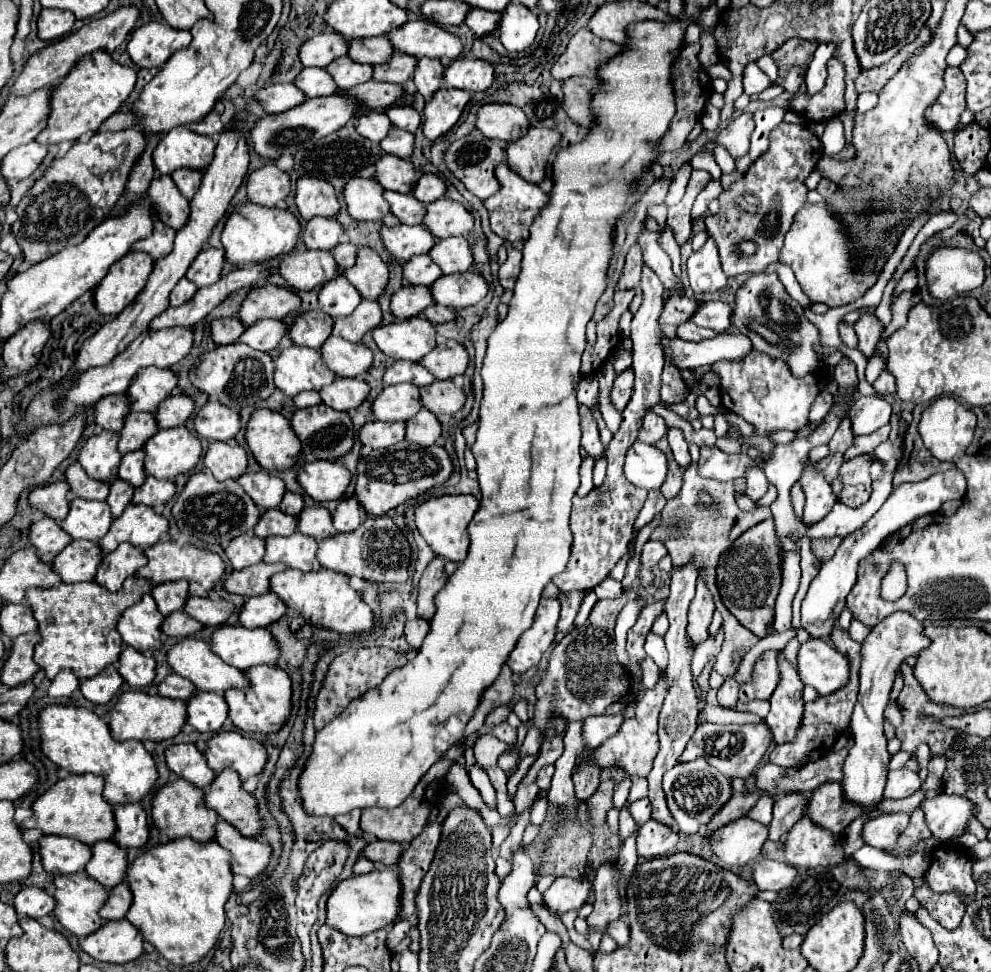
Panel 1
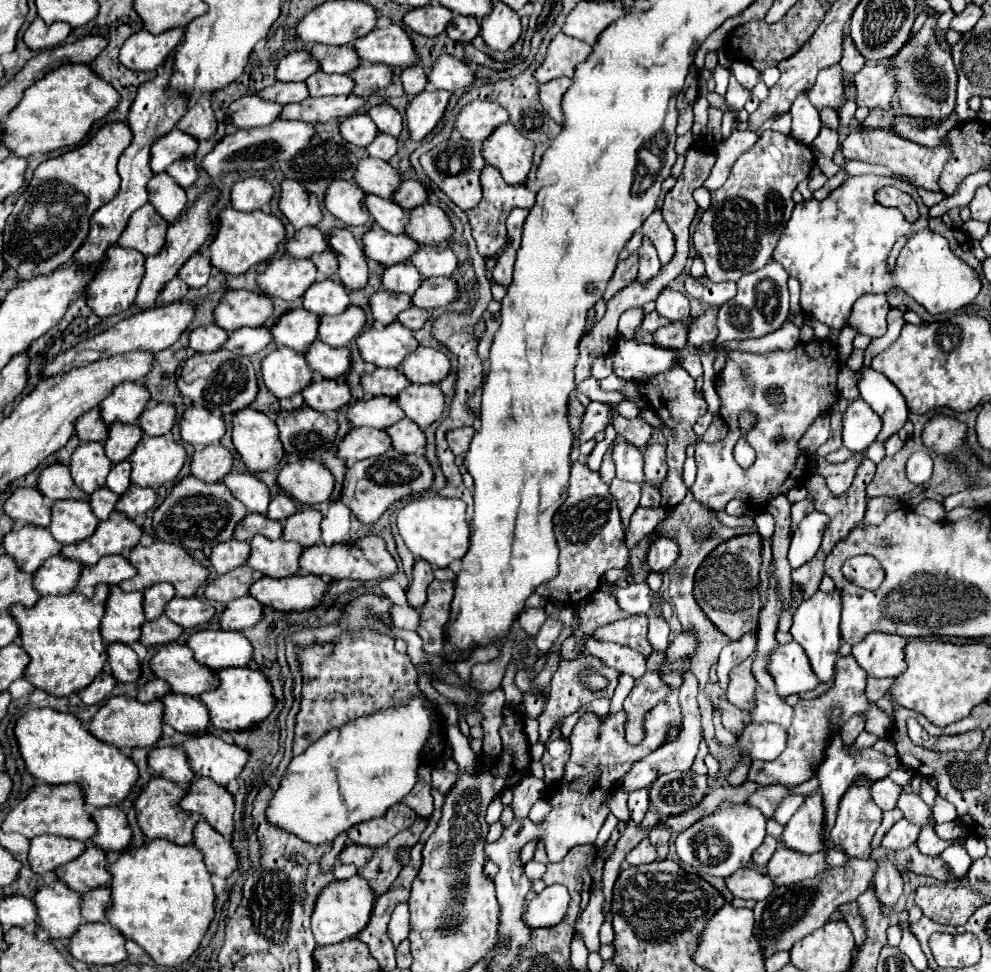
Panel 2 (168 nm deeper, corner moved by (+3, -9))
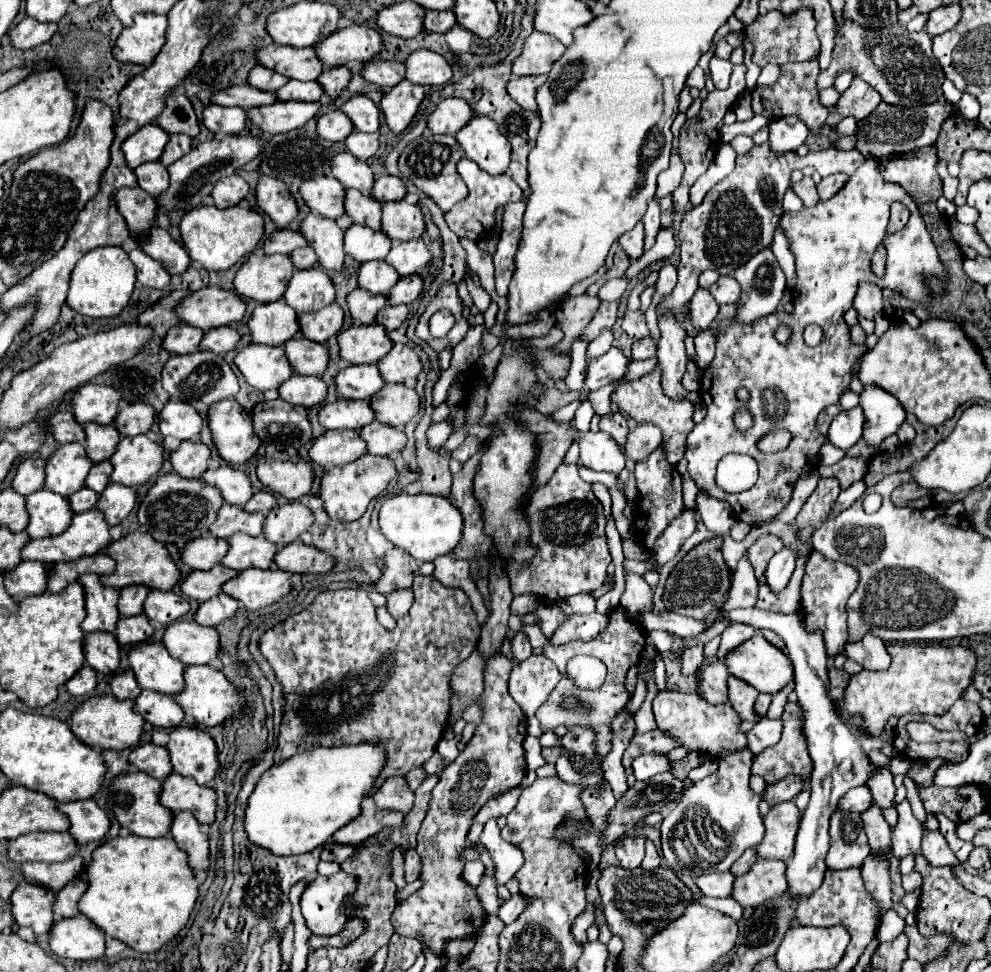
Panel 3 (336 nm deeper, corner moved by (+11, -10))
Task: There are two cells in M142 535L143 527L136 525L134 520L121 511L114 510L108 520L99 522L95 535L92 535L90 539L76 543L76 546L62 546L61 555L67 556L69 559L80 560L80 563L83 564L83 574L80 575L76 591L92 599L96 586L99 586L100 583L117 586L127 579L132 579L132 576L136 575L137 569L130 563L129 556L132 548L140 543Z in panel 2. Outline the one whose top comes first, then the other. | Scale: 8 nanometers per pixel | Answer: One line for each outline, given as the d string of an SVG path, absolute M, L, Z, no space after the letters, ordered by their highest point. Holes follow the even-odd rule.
M114 510L109 519L99 522L95 535L76 546L62 546L61 555L80 560L83 566L98 563L105 555L122 555L129 558L132 548L140 543L143 527L134 520Z
M105 555L98 563L91 566L83 566L83 574L80 575L77 592L92 599L96 586L100 583L118 585L135 576L137 569L132 566L129 558L122 555Z

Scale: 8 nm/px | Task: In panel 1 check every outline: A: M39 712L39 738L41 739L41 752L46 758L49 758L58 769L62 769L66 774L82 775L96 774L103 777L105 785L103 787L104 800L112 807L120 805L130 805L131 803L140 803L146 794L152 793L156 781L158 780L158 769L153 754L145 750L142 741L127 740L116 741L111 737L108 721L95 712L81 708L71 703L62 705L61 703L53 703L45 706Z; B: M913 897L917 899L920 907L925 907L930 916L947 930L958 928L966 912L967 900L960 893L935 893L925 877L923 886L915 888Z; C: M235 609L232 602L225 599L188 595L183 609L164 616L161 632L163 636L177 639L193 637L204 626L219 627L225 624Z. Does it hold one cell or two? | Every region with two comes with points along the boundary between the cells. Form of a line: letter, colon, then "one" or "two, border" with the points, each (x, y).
A: one
B: one
C: two, border (182, 611), (188, 613), (203, 626)

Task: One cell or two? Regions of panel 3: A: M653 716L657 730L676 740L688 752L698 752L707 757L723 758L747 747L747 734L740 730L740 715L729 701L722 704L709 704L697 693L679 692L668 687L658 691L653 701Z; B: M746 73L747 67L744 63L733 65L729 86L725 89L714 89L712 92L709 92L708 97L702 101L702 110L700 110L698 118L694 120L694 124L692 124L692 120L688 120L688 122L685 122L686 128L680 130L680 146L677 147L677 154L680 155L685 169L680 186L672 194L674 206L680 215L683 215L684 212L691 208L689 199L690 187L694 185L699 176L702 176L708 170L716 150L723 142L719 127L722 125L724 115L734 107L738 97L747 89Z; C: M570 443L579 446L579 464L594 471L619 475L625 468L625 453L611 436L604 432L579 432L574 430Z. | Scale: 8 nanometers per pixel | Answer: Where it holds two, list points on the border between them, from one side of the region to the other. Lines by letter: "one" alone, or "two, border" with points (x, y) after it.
A: one
B: one
C: one

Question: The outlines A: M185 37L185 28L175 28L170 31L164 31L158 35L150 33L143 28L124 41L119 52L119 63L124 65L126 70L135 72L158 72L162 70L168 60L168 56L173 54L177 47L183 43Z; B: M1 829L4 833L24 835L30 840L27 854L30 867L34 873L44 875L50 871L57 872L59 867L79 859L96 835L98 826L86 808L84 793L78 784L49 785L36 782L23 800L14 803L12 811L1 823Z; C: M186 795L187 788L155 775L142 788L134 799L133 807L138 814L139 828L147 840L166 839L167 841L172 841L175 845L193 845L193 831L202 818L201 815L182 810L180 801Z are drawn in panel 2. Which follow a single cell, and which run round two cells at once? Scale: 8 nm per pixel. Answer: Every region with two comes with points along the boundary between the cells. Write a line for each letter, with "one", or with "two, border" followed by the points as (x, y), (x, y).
A: one
B: two, border (30, 840), (42, 834), (52, 834), (75, 838), (87, 843)
C: one

